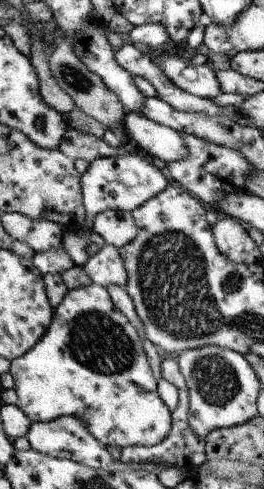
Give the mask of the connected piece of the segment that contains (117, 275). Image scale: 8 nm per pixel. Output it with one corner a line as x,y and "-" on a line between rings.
107,244
99,247
96,254
91,256
82,267
96,284
101,284
105,288
117,284
125,289
127,272
116,247

